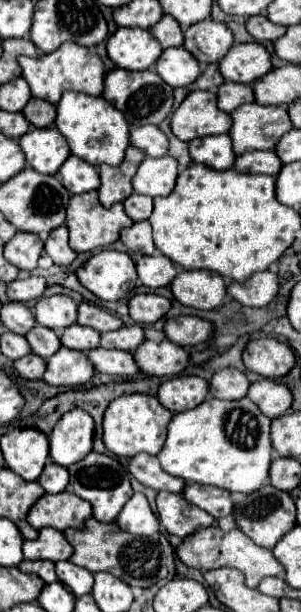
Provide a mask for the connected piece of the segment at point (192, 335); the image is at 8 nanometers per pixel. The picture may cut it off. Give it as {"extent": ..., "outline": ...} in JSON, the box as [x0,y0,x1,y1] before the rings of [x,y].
{"extent":[163,317,213,345],"outline":[[[175,317],[175,319],[167,319],[163,333],[167,335],[169,341],[173,341],[175,345],[199,345],[209,341],[209,337],[213,335],[213,325],[205,319],[199,317]]]}

